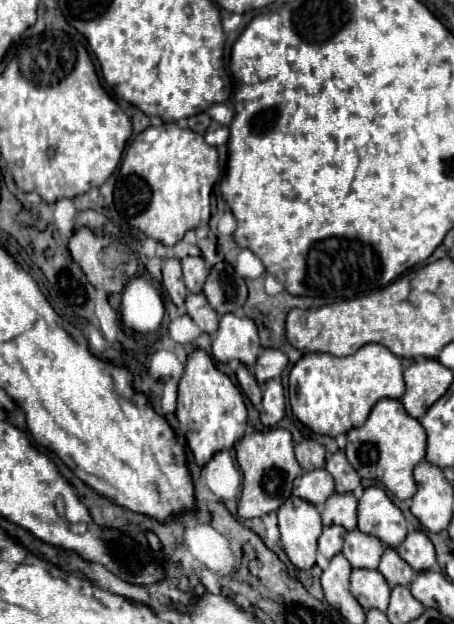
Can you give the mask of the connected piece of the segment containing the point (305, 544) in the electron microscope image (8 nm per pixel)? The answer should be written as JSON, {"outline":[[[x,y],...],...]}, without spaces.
{"outline":[[[289,497],[277,517],[287,557],[297,569],[311,569],[317,559],[317,539],[323,531],[319,511],[299,497]]]}

